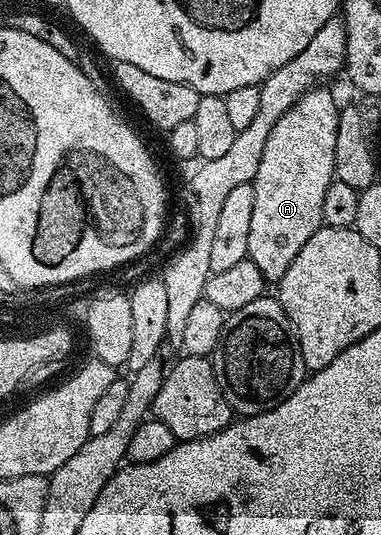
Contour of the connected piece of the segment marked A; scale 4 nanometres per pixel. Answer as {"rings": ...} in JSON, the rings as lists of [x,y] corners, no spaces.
{"rings":[[[328,87],[309,89],[278,123],[262,149],[262,163],[252,181],[254,212],[250,218],[248,260],[262,271],[265,282],[279,283],[306,239],[324,225],[322,199],[335,173],[335,135],[341,110]]]}

